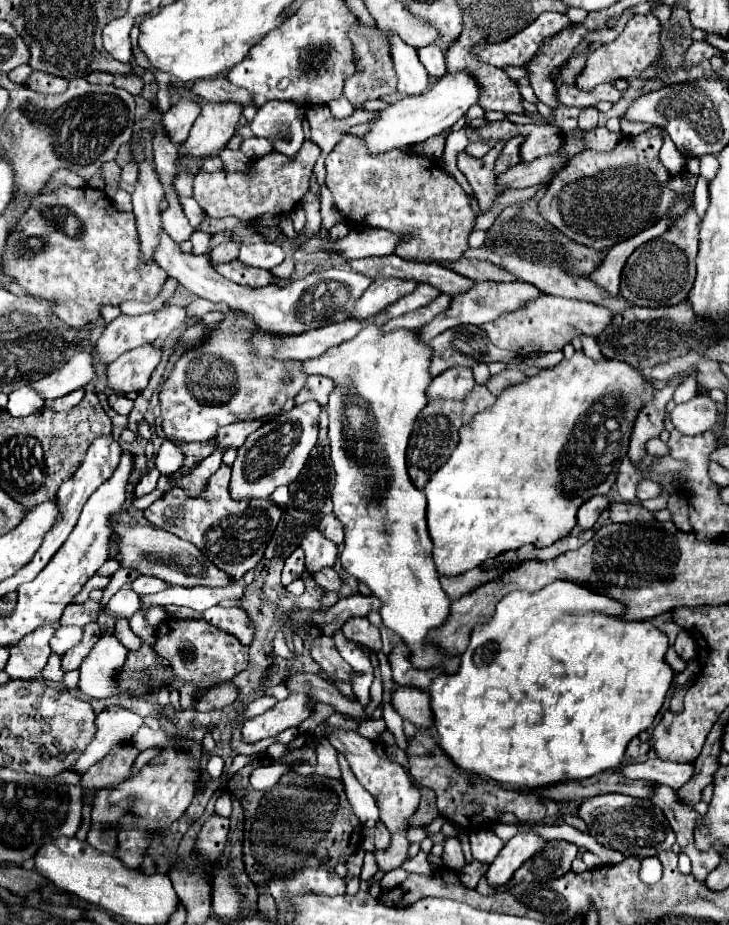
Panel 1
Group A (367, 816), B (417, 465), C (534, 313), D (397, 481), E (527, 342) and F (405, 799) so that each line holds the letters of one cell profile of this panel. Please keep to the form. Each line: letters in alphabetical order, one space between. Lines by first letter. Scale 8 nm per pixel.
A
B
C E
D
F

